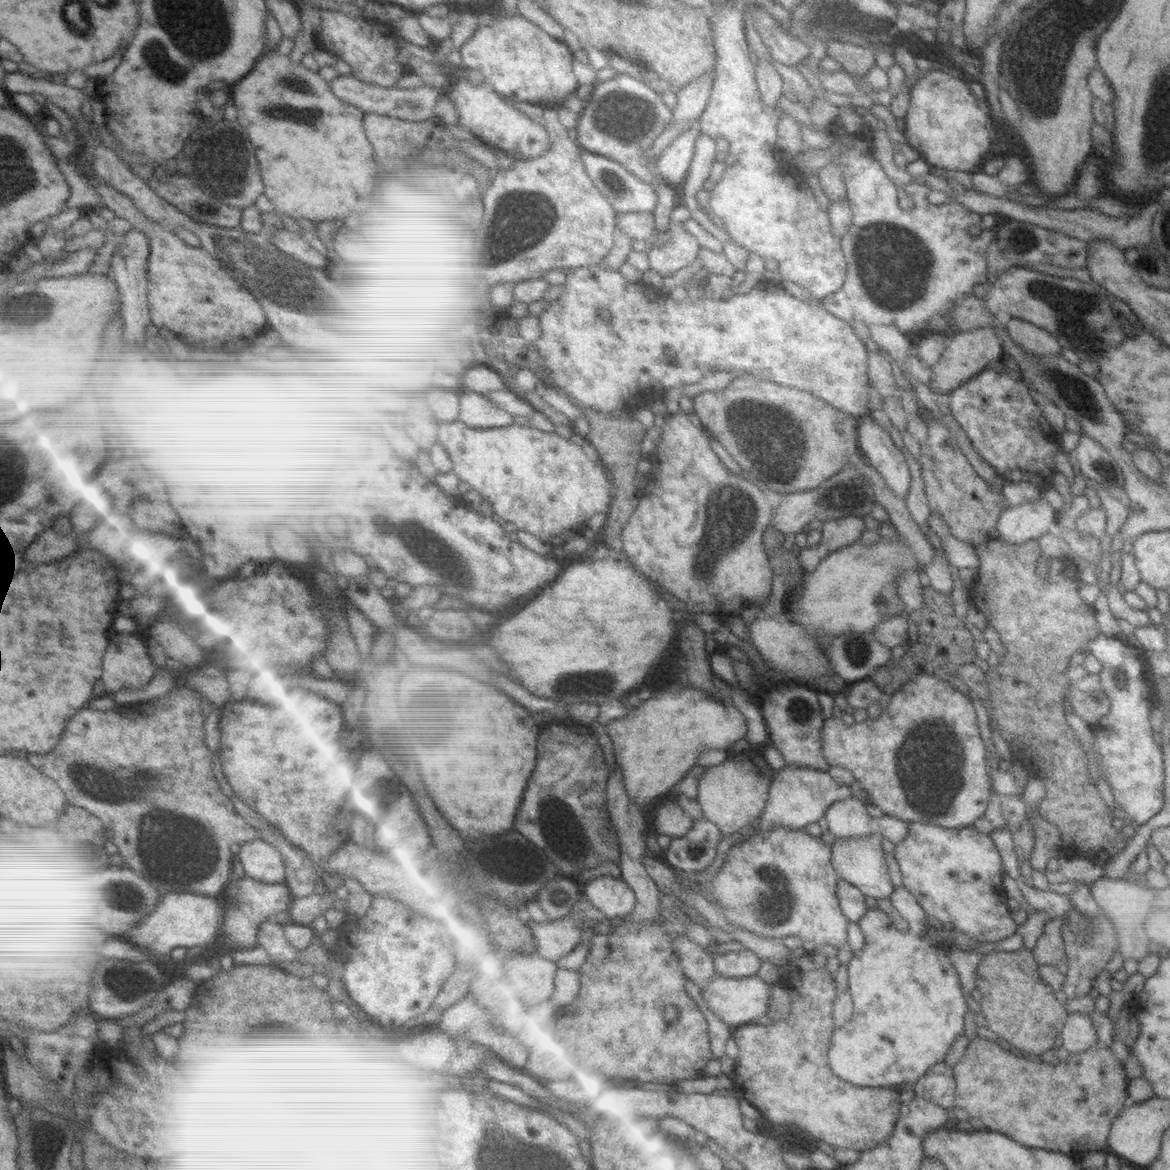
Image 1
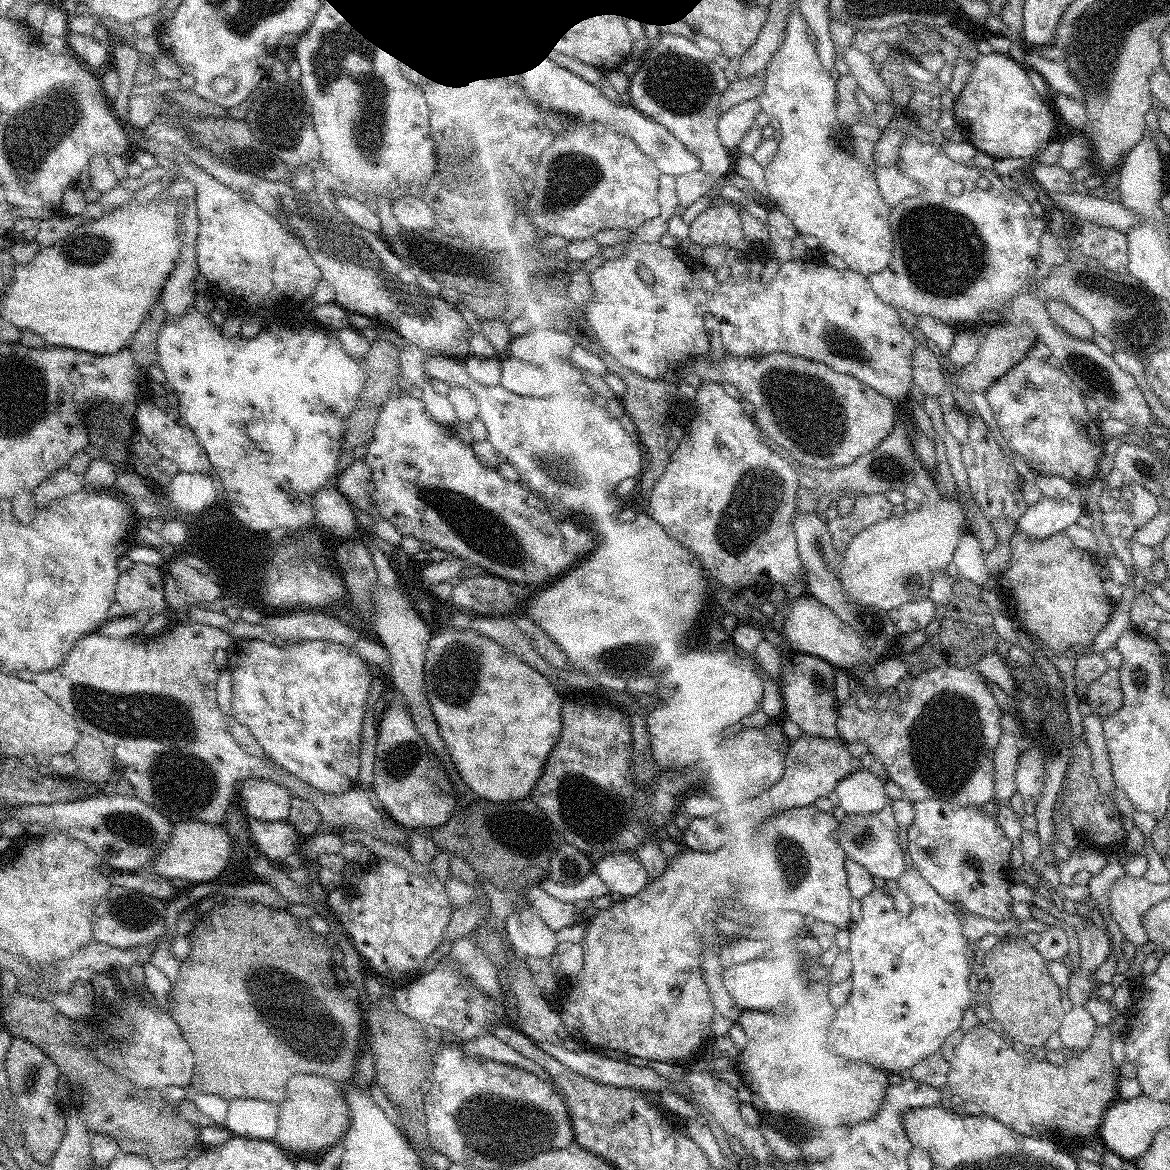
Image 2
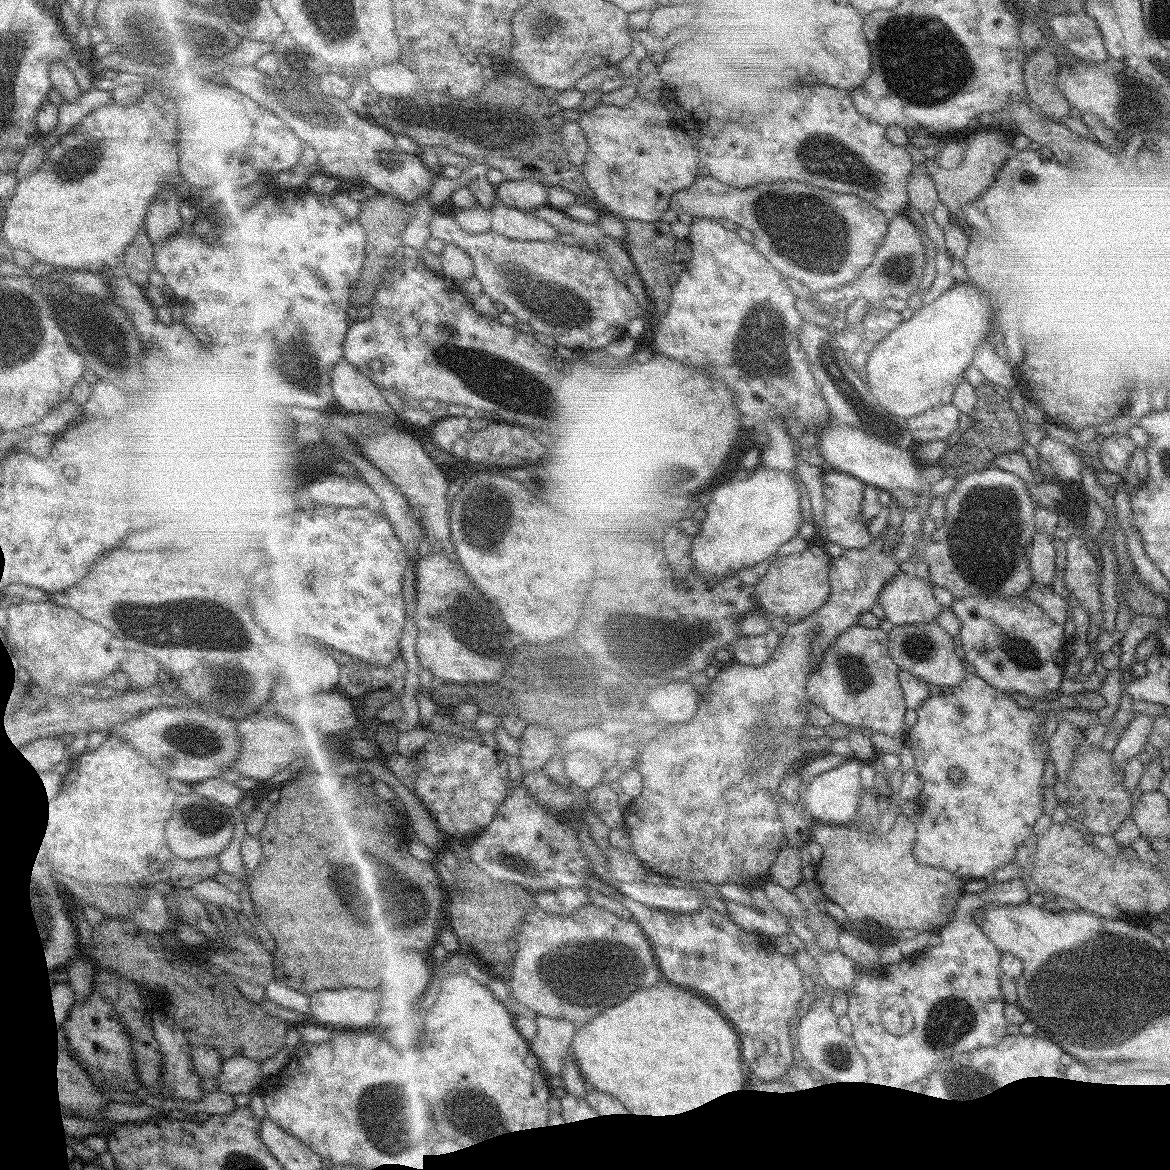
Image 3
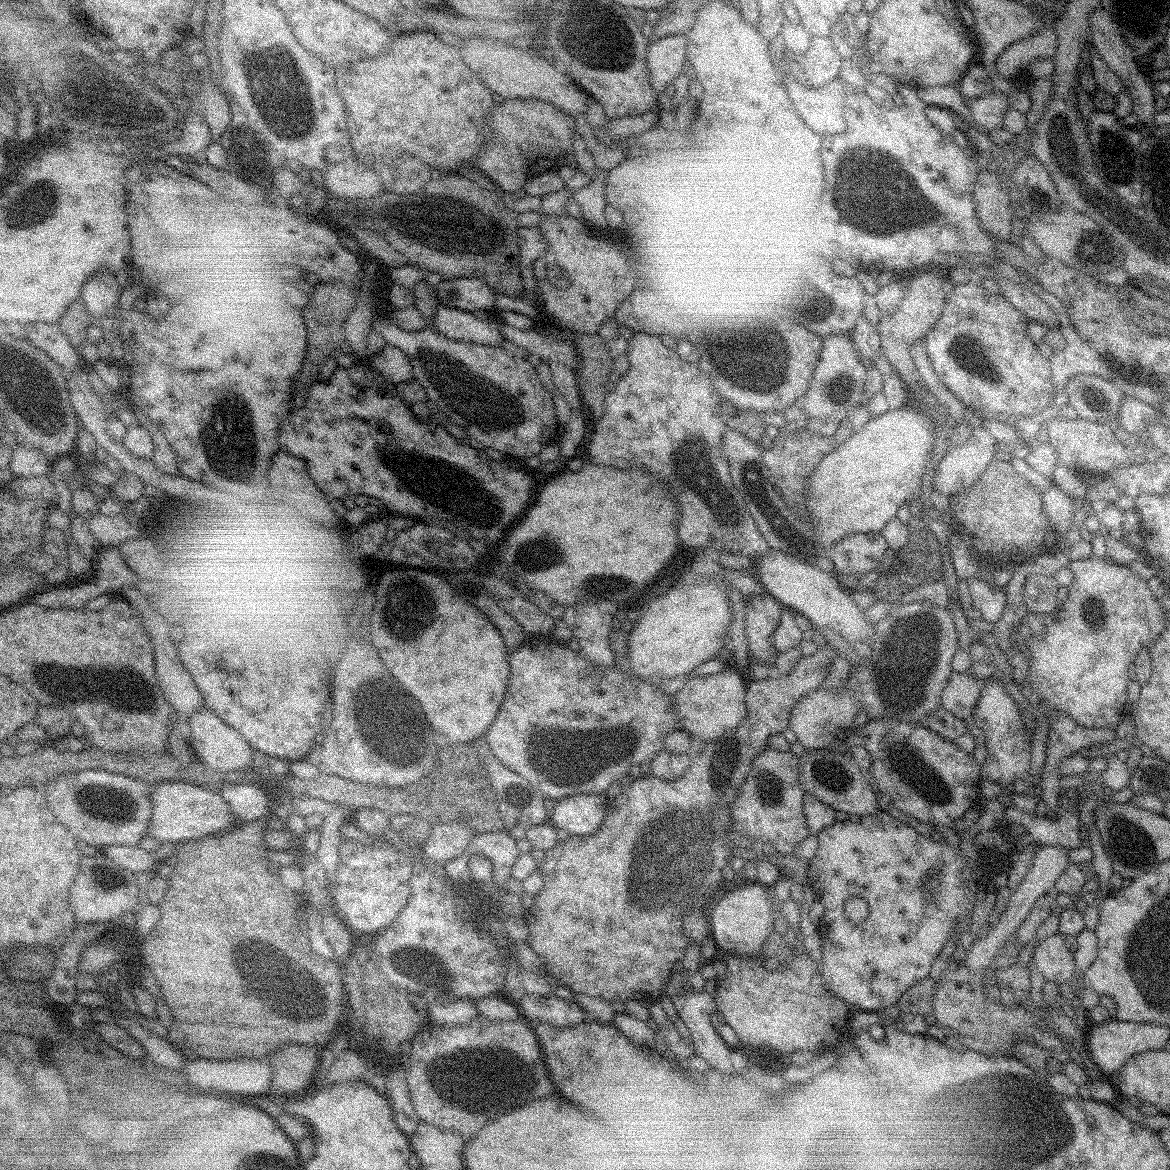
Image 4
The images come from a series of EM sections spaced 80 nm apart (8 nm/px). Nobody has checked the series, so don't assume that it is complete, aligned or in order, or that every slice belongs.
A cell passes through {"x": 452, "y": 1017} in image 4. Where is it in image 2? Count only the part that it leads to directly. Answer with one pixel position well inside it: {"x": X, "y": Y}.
{"x": 489, "y": 1047}

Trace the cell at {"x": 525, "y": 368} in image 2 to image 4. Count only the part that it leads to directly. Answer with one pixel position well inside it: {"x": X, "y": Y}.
{"x": 458, "y": 325}

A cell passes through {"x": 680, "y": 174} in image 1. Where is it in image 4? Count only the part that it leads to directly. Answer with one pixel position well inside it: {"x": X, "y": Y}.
{"x": 668, "y": 57}

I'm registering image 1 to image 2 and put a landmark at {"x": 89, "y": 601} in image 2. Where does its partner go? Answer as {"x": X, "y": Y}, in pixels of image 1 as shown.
{"x": 75, "y": 674}

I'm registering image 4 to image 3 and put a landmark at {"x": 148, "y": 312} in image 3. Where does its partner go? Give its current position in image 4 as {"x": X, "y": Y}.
{"x": 79, "y": 371}

